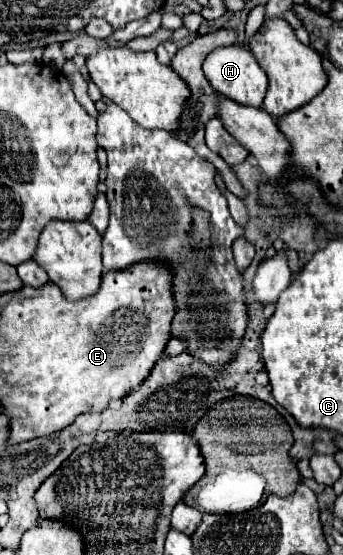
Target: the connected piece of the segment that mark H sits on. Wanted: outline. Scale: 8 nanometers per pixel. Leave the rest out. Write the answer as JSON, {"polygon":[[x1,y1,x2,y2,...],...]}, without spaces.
{"polygon":[[230,45,230,47,220,47,214,49,210,57,204,59,204,75,214,87,216,93,240,103,240,105,252,105,252,107,262,107,266,89,268,89,268,79,258,61,254,59,252,51,246,49,244,45]]}

